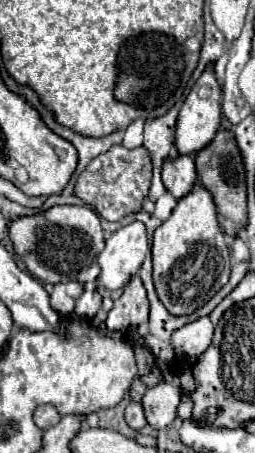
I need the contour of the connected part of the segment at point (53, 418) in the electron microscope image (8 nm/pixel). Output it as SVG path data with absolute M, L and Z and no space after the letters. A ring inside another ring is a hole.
M43 404L43 406L39 406L39 408L35 410L35 424L37 424L39 428L43 428L43 430L55 426L55 424L59 422L59 418L61 418L61 416L59 416L59 412L55 410L53 404Z

